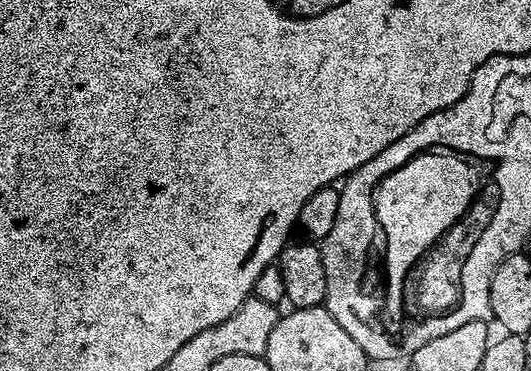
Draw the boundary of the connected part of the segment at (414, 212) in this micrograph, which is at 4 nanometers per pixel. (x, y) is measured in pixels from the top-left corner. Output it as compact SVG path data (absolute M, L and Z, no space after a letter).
M427 149L427 157L421 159L421 157L415 157L415 153L411 153L411 165L405 165L403 169L395 165L393 177L387 177L387 179L379 177L379 185L375 181L372 182L371 189L368 189L368 200L372 212L371 225L377 225L385 233L385 241L389 241L389 283L358 283L357 288L362 296L370 298L372 304L375 304L376 329L384 336L388 336L391 342L400 344L406 336L414 332L414 329L424 328L431 321L436 321L431 315L431 309L417 303L417 297L409 293L417 271L403 281L405 269L425 249L427 243L443 243L451 235L451 231L471 215L471 211L477 205L487 205L487 203L479 203L479 199L487 193L487 189L500 185L499 169L502 169L502 163L502 158L493 157L491 154L469 151L469 157L459 157L455 161L447 157L437 157L435 149Z

